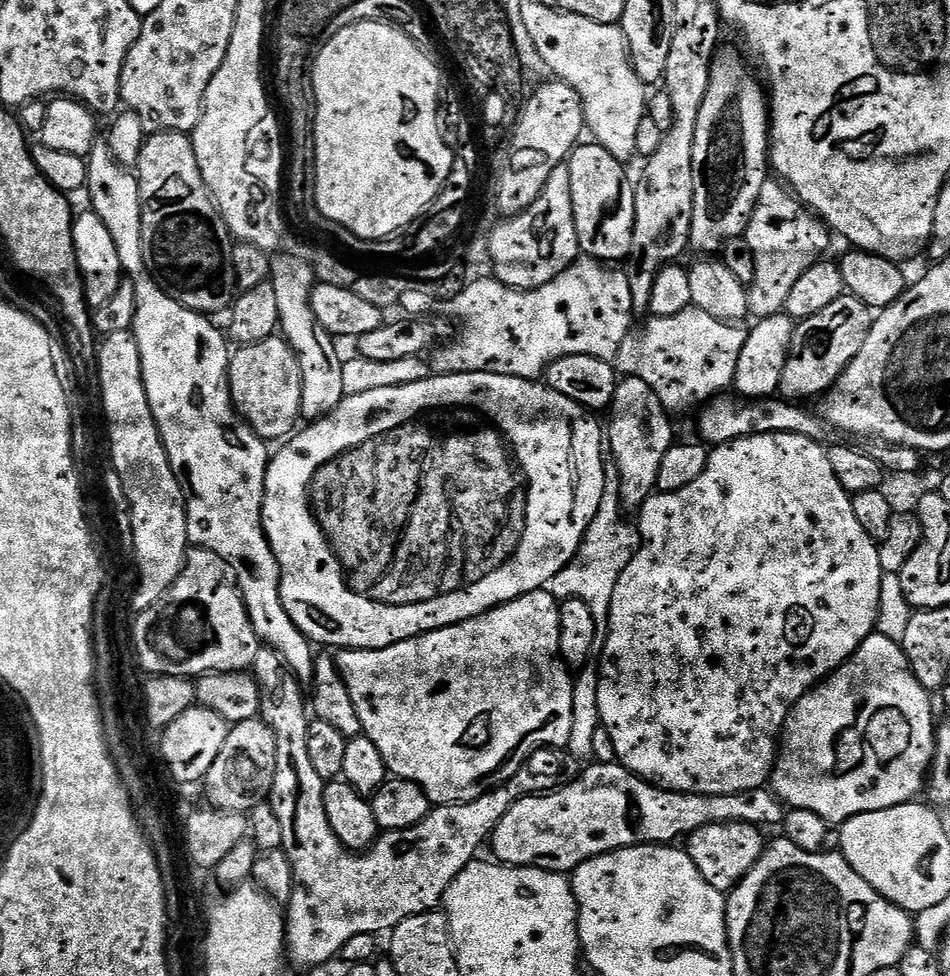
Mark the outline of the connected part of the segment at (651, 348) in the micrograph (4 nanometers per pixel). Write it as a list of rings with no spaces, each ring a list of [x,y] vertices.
[[[688,307],[680,313],[669,317],[652,316],[644,325],[633,327],[618,350],[614,367],[621,377],[637,376],[662,402],[669,413],[688,412],[691,408],[699,409],[715,400],[721,394],[727,393],[733,387],[738,366],[738,354],[742,354],[742,346],[746,342],[748,332],[735,323],[710,318],[706,310]]]

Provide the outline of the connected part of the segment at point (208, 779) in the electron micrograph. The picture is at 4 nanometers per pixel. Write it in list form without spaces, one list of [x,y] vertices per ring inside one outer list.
[[[257,718],[231,725],[218,758],[214,758],[214,766],[210,766],[202,781],[202,788],[208,791],[207,803],[221,812],[251,813],[269,799],[275,769],[276,739],[268,723]]]

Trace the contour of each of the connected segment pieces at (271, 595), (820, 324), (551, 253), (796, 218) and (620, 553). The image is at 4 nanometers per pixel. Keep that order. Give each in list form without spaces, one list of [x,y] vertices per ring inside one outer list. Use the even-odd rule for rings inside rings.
[[[98,142],[92,147],[92,153],[87,156],[88,161],[88,182],[86,185],[86,193],[92,199],[90,204],[91,211],[95,212],[98,218],[102,218],[102,222],[106,222],[106,230],[110,230],[110,238],[114,238],[114,247],[118,249],[118,262],[120,263],[121,273],[127,279],[132,281],[134,286],[134,298],[136,299],[136,313],[134,314],[134,322],[131,326],[131,333],[135,336],[138,342],[138,354],[142,362],[142,382],[146,390],[146,398],[148,399],[148,409],[152,411],[154,422],[158,426],[158,434],[162,438],[162,446],[168,455],[168,461],[172,463],[172,469],[176,472],[176,477],[180,479],[180,488],[184,491],[184,509],[188,511],[188,542],[189,545],[205,548],[214,554],[218,554],[224,560],[228,561],[229,569],[234,573],[235,583],[240,589],[240,596],[244,600],[244,605],[248,611],[250,622],[256,631],[256,637],[262,641],[267,647],[273,648],[278,655],[284,659],[284,663],[292,670],[293,676],[301,682],[311,681],[312,665],[314,663],[314,645],[302,630],[298,630],[298,626],[290,618],[290,614],[286,614],[286,606],[282,606],[282,594],[280,593],[280,567],[278,566],[278,558],[274,558],[274,550],[268,541],[268,535],[264,533],[264,483],[266,482],[266,470],[270,459],[269,445],[254,429],[245,422],[236,411],[236,406],[232,402],[232,390],[228,385],[228,362],[230,359],[229,341],[226,339],[225,333],[220,332],[211,324],[207,315],[190,310],[186,306],[179,304],[174,298],[170,298],[170,294],[166,294],[166,290],[152,276],[152,272],[146,266],[146,258],[142,254],[142,206],[140,205],[140,181],[125,165],[116,161],[111,149],[107,143]]]
[[[845,294],[830,302],[822,314],[799,321],[795,325],[786,366],[782,370],[779,395],[791,402],[806,402],[804,400],[811,396],[823,397],[862,350],[872,329],[873,319],[873,309],[856,296]]]
[[[561,162],[550,174],[540,196],[530,207],[495,225],[489,242],[495,279],[511,288],[529,292],[554,282],[581,255],[574,226],[574,202],[570,194],[570,170]]]
[[[772,178],[764,183],[746,233],[756,267],[756,281],[750,286],[750,308],[757,317],[775,316],[783,309],[794,282],[827,253],[828,236],[829,229],[819,215],[805,208],[783,183]]]
[[[615,463],[604,465],[604,493],[602,502],[588,523],[584,540],[578,546],[576,557],[565,566],[554,584],[554,592],[560,598],[575,598],[590,606],[594,614],[594,653],[606,650],[606,638],[610,638],[610,601],[614,598],[614,586],[622,578],[622,570],[630,566],[636,549],[640,547],[640,534],[635,523],[627,524],[620,499],[620,475]]]

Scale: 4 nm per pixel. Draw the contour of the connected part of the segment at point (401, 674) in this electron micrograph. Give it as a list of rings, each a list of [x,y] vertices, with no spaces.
[[[551,591],[531,592],[525,596],[519,596],[509,604],[499,604],[480,616],[463,620],[461,624],[451,624],[433,632],[423,632],[420,636],[385,648],[353,648],[339,653],[340,673],[346,682],[346,690],[350,690],[354,710],[358,710],[358,718],[364,727],[363,735],[368,736],[370,742],[374,742],[374,746],[378,746],[378,754],[382,754],[389,773],[395,779],[409,780],[417,784],[419,788],[423,788],[433,805],[465,804],[492,791],[501,783],[502,778],[507,778],[513,772],[517,772],[534,753],[541,750],[567,749],[574,710],[574,694],[572,693],[574,680],[560,658],[560,605],[561,601]]]

